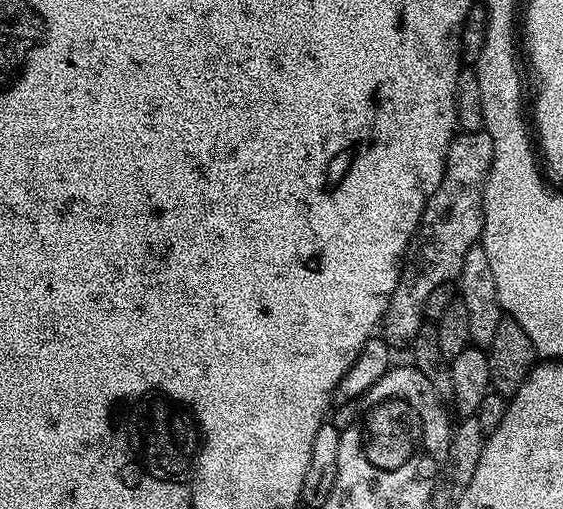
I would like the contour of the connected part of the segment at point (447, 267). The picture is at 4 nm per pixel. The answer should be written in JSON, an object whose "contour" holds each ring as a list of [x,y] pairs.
{"contour":[[[462,131],[450,140],[440,187],[426,198],[418,230],[404,258],[402,274],[398,276],[396,291],[382,317],[380,329],[387,342],[405,346],[413,341],[424,323],[424,303],[428,303],[428,295],[436,291],[436,287],[451,284],[462,274],[464,255],[473,245],[479,244],[482,235],[482,192],[486,189],[493,158],[492,135],[484,131]]]}

